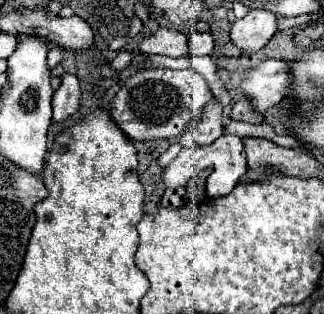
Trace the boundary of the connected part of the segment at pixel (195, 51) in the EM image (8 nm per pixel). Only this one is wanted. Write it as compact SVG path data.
M194 33L188 41L188 57L202 57L210 55L214 49L214 39L210 33Z

